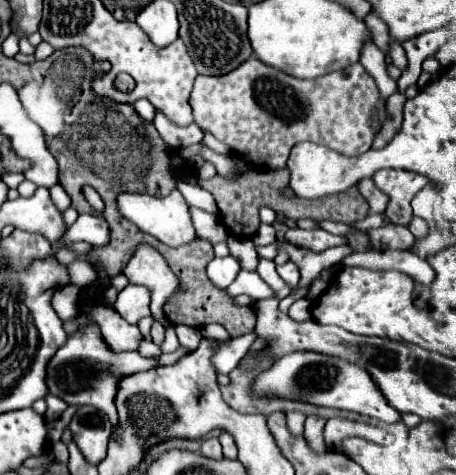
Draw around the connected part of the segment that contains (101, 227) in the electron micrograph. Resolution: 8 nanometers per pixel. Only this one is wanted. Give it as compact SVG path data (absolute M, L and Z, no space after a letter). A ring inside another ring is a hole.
M79 215L77 221L67 229L63 241L57 245L65 247L75 241L93 241L95 247L109 243L109 225L101 215Z

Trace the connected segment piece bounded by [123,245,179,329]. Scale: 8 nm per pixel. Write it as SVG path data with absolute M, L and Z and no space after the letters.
M139 245L123 270L123 274L133 285L145 285L151 291L151 313L157 323L165 329L171 325L165 317L163 305L169 297L179 291L179 281L169 269L167 261L149 245Z

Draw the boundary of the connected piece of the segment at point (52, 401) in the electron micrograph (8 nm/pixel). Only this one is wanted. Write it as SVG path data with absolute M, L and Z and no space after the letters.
M47 395L45 401L47 401L47 413L45 413L45 419L47 419L47 421L57 421L57 419L61 417L61 413L67 409L67 403L61 401L59 397Z

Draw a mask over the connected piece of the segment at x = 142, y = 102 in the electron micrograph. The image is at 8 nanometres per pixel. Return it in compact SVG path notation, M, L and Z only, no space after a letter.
M139 99L139 101L135 101L135 105L133 105L133 107L137 109L137 113L139 113L139 117L141 117L143 121L153 121L155 107L153 107L147 99Z

